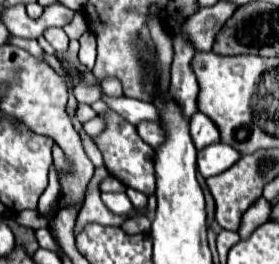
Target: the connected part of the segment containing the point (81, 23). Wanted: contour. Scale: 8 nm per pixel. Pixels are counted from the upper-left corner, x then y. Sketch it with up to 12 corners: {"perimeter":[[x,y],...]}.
{"perimeter":[[75,16],[63,30],[69,38],[79,38],[87,28],[83,16]]}

